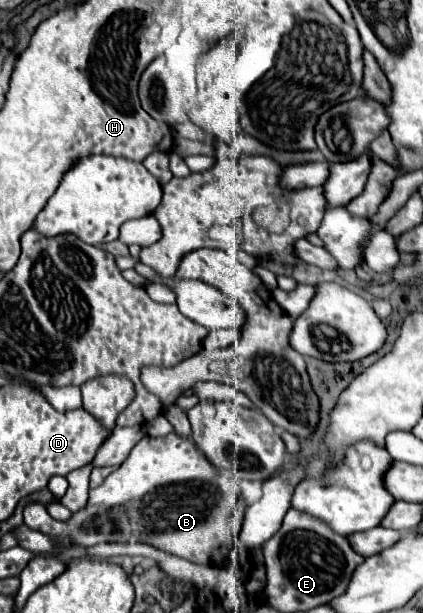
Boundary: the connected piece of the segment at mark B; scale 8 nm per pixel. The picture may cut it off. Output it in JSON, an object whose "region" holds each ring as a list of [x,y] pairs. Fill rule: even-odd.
{"region":[[[170,432],[168,436],[162,436],[162,438],[144,436],[130,450],[130,456],[126,458],[126,462],[120,468],[116,468],[104,480],[104,484],[100,484],[98,488],[92,488],[88,506],[76,512],[68,522],[56,522],[54,518],[48,516],[44,504],[34,502],[24,508],[24,524],[30,526],[32,530],[40,530],[48,536],[54,536],[56,540],[70,540],[72,544],[82,548],[88,548],[100,542],[142,542],[162,552],[190,560],[194,564],[220,568],[232,558],[230,554],[226,554],[226,550],[232,544],[236,544],[240,538],[244,508],[230,518],[218,516],[216,506],[218,506],[220,490],[216,480],[218,480],[216,468],[208,462],[208,458],[196,448],[196,444],[190,438],[178,436],[176,432]]]}

